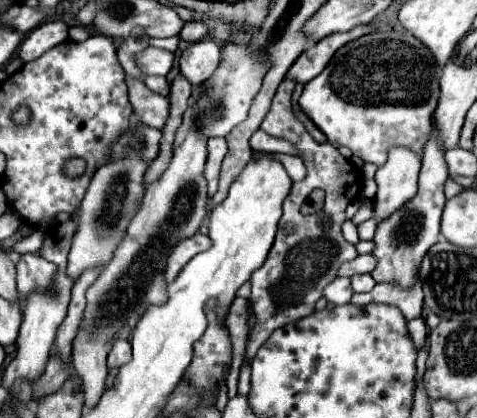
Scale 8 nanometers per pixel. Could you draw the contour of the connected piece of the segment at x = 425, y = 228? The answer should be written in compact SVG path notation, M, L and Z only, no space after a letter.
M435 133L431 135L425 153L423 153L423 167L419 173L419 191L417 195L403 205L395 215L389 219L381 221L377 225L375 233L375 251L373 255L377 257L377 267L371 273L377 283L399 283L401 287L411 287L415 279L415 271L423 259L423 255L429 251L431 245L435 245L437 235L439 235L439 223L441 223L441 213L445 205L445 195L443 195L443 183L447 181L447 165L443 159L443 151L439 149L439 143L435 139Z

